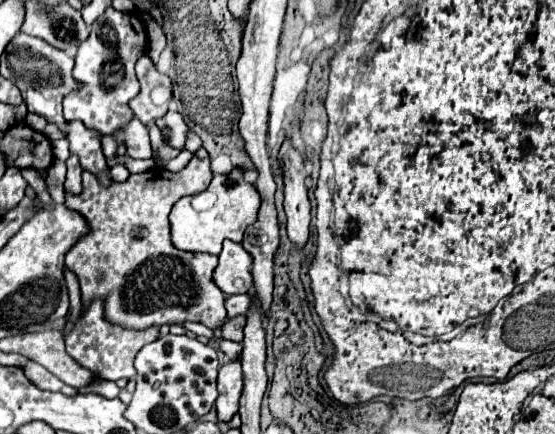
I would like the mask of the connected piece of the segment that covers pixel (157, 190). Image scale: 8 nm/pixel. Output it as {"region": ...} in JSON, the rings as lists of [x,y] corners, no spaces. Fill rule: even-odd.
{"region":[[[197,156],[177,174],[163,176],[163,168],[147,170],[143,174],[131,174],[123,184],[113,182],[109,188],[103,188],[91,172],[83,172],[83,192],[79,196],[67,194],[65,206],[83,214],[89,224],[89,232],[81,236],[75,246],[65,256],[65,266],[71,268],[81,284],[83,304],[89,304],[93,298],[105,300],[107,320],[127,328],[149,328],[163,324],[183,324],[183,322],[201,322],[207,328],[221,328],[225,320],[225,294],[213,284],[213,270],[217,266],[217,256],[211,254],[191,254],[179,252],[171,244],[169,230],[169,212],[173,204],[187,196],[203,192],[213,174],[209,168],[209,158],[199,160]]]}

